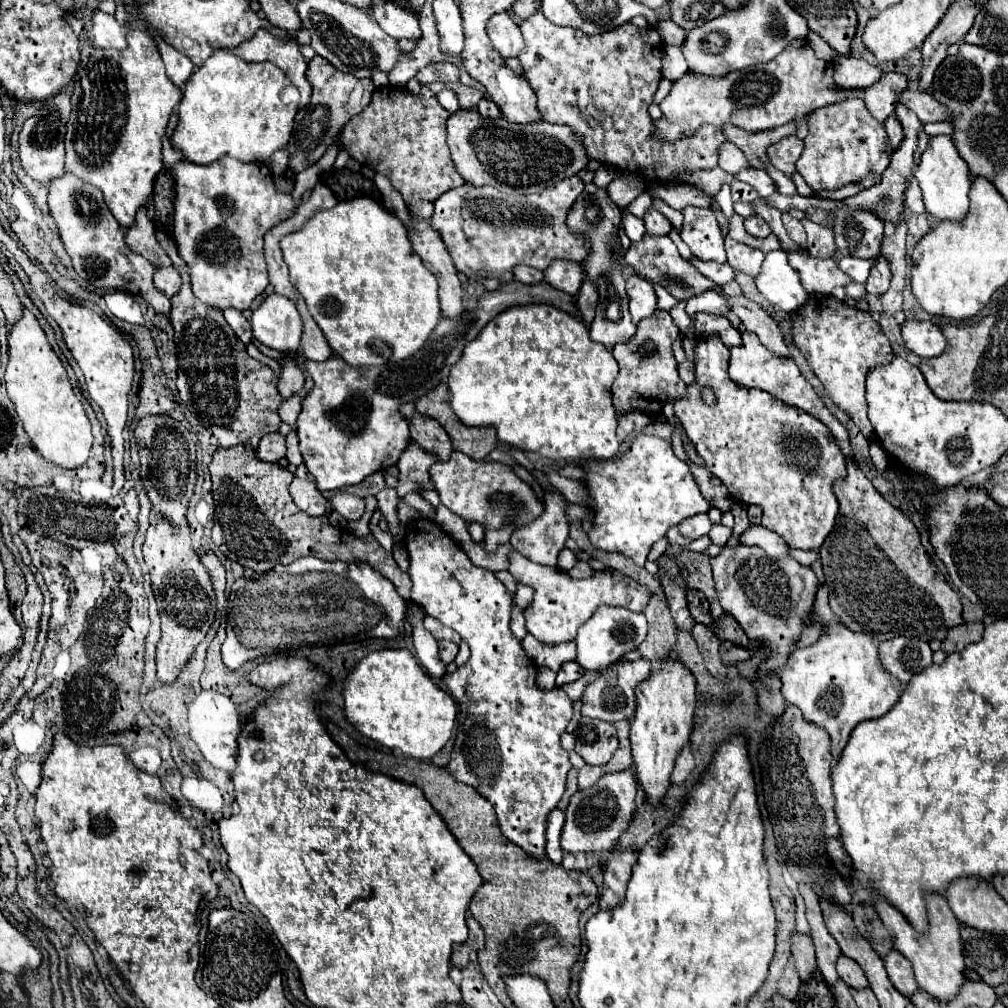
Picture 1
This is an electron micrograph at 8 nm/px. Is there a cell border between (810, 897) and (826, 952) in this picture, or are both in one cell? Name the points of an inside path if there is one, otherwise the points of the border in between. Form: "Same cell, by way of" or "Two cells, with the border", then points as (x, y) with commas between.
Same cell, by way of (817, 925)

